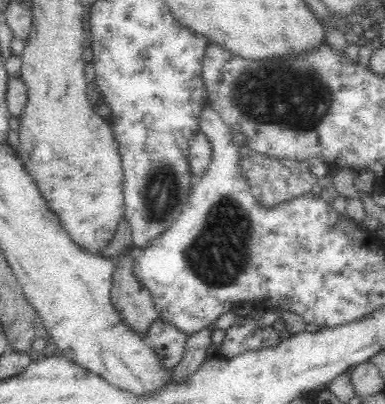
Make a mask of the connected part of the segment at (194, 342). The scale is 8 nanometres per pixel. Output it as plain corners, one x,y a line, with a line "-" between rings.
214,321
189,334
186,352
176,368
172,370
172,377
191,373
208,356
208,348
212,346
212,336
216,330
218,330
218,324

